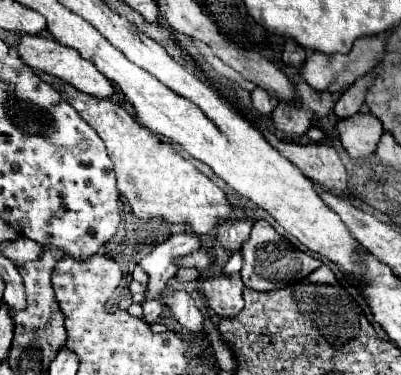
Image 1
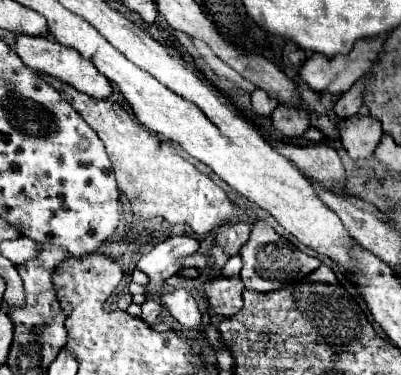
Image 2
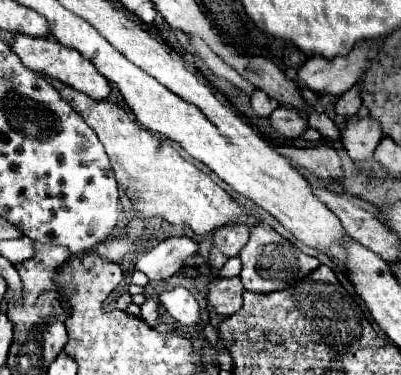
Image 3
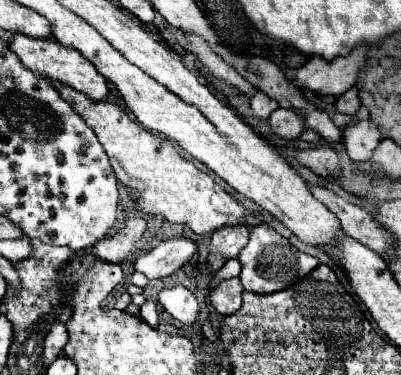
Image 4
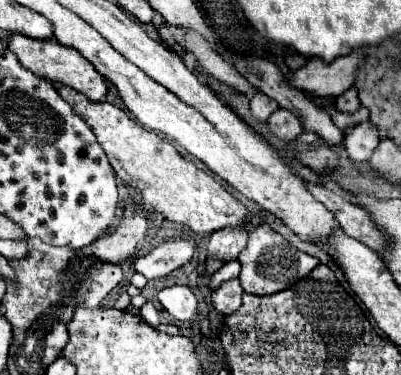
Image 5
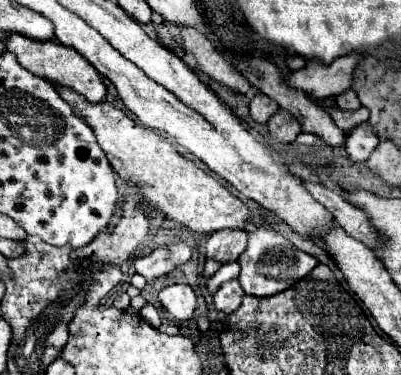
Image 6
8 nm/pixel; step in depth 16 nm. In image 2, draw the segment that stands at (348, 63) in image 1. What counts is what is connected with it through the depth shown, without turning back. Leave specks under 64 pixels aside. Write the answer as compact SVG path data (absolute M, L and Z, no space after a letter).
M384 38L360 40L346 56L326 58L320 54L312 54L300 68L298 78L314 92L344 94L356 80L360 80L364 72L368 72L372 60L382 50L382 42Z

